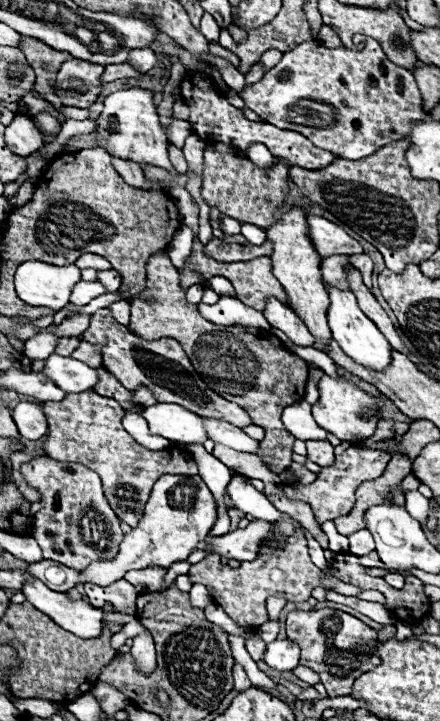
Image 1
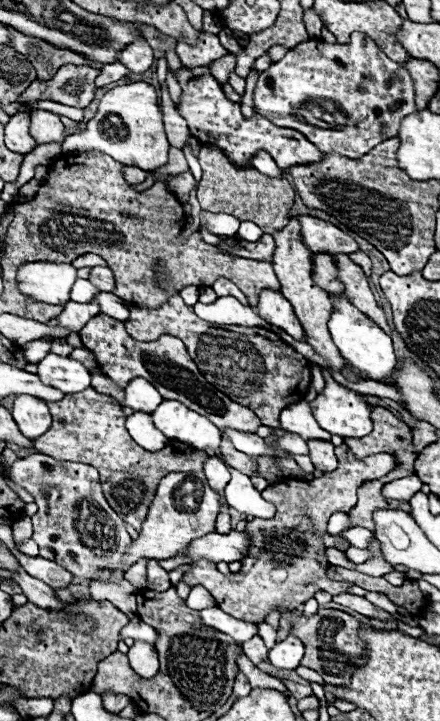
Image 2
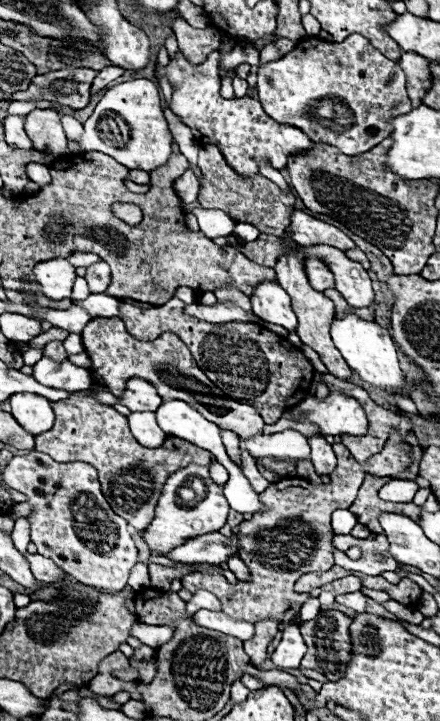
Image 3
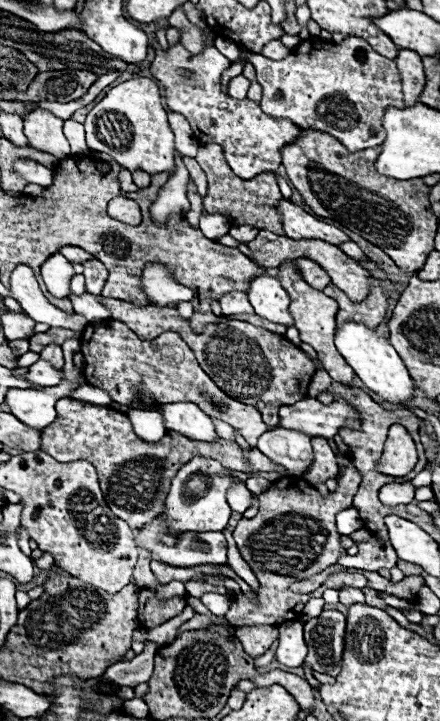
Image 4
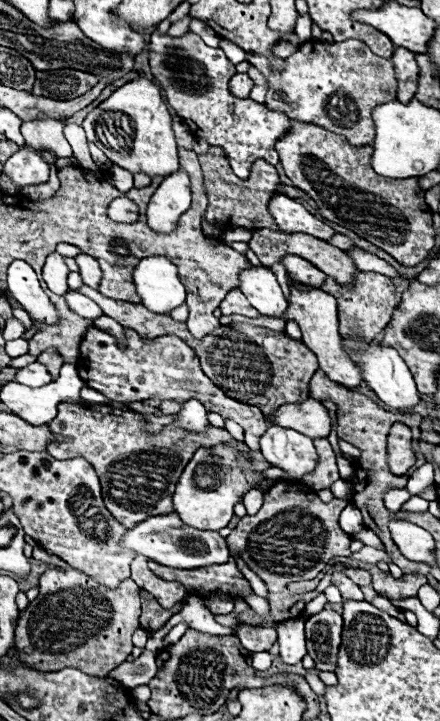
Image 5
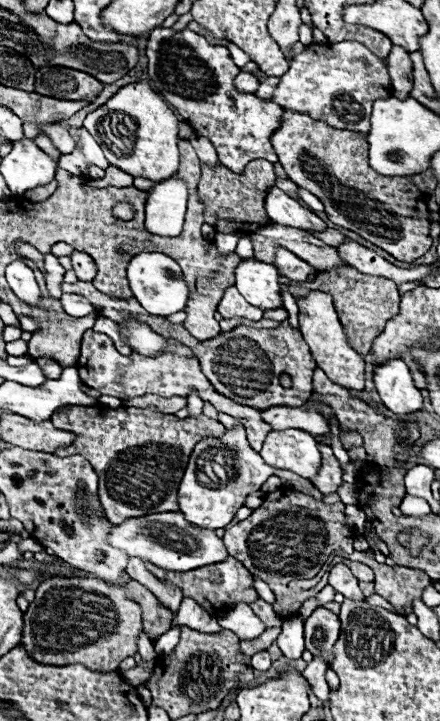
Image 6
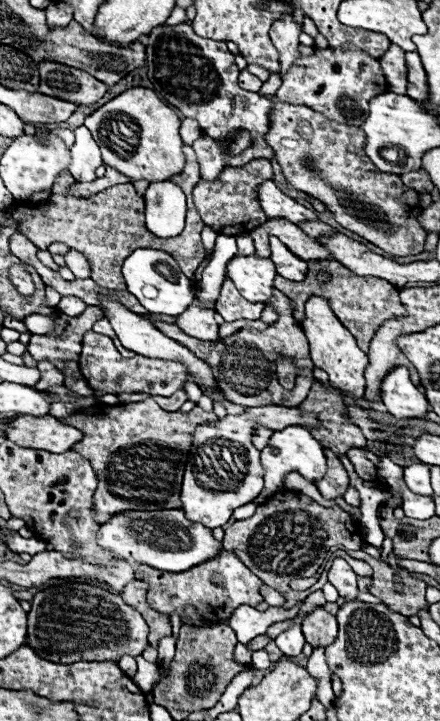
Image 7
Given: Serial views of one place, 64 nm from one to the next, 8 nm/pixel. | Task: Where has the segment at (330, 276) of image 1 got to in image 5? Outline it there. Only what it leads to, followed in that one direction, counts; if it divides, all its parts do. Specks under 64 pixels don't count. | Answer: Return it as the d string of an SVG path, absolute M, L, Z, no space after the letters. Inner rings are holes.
M286 256L286 258L282 258L280 264L284 264L288 274L292 278L296 278L296 282L302 282L302 284L308 284L314 288L320 288L328 278L324 272L316 270L316 266L312 266L308 260L304 260L300 256Z

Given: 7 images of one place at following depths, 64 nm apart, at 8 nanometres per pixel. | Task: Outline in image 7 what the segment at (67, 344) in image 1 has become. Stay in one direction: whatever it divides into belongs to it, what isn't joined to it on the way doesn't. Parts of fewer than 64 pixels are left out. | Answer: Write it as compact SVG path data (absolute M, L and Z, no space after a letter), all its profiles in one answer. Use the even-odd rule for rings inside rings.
M38 362L38 370L42 374L40 382L36 384L38 390L46 390L50 386L60 386L64 382L64 374L56 366L52 366L50 362Z

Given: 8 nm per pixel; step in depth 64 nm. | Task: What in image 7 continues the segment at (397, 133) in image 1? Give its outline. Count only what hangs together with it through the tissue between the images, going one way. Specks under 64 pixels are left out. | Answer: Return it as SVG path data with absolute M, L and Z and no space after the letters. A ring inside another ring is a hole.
M338 46L326 50L316 48L316 54L302 56L292 72L282 76L282 86L278 88L276 98L282 102L310 106L312 110L324 114L328 120L360 126L360 122L364 122L368 116L368 102L376 94L384 92L388 92L388 82L380 62L364 50L356 50L354 46Z

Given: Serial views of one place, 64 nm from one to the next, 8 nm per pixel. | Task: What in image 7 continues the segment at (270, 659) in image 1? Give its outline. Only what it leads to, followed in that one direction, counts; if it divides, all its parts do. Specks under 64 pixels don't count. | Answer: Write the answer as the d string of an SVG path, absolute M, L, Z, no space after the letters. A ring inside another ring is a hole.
M292 624L292 626L290 626L288 630L284 630L274 642L276 642L278 648L282 650L282 654L288 656L288 658L302 654L304 636L302 636L302 630L300 630L300 624Z

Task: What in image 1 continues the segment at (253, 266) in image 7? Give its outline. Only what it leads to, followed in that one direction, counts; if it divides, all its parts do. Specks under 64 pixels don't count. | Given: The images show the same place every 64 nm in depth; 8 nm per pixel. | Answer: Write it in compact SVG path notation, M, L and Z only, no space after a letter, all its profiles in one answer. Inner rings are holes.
M270 298L266 302L266 310L264 310L266 320L270 322L272 328L282 330L296 346L314 346L312 334L308 332L308 328L304 326L304 322L296 316L296 312L288 306L284 306L282 302Z

